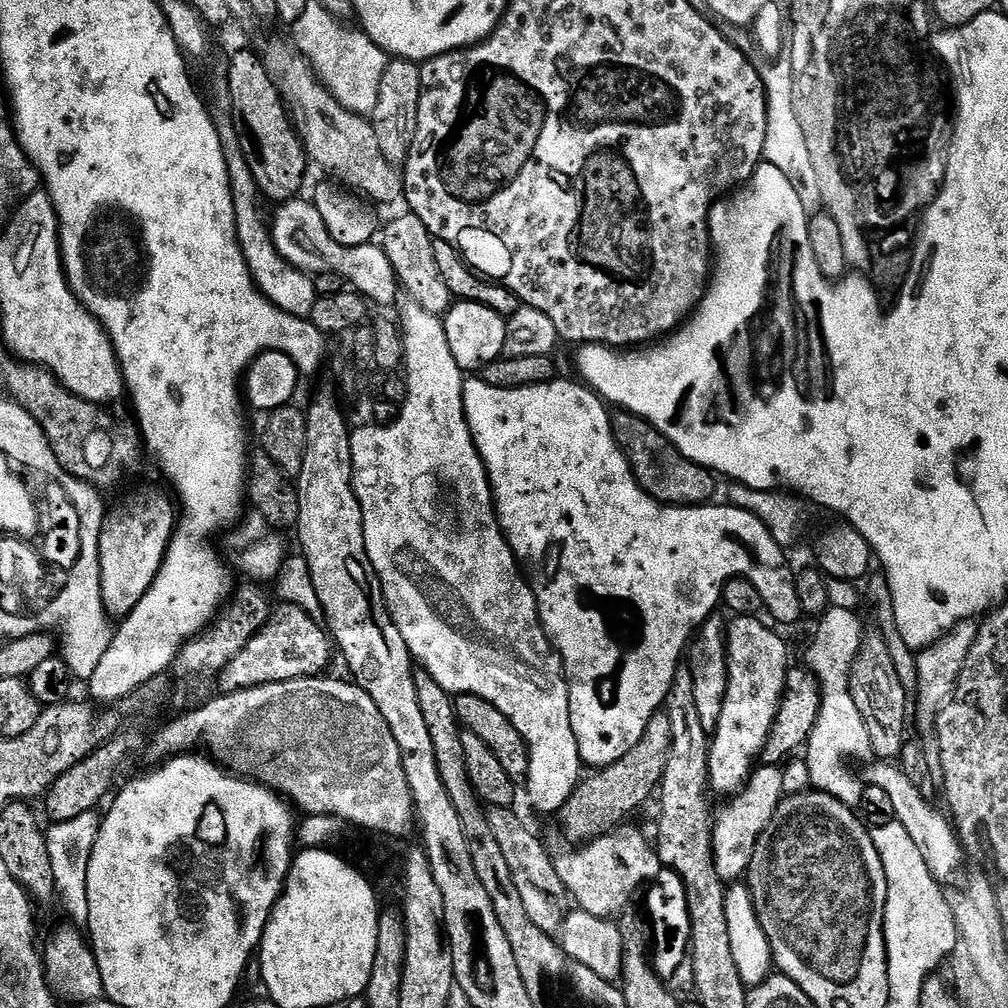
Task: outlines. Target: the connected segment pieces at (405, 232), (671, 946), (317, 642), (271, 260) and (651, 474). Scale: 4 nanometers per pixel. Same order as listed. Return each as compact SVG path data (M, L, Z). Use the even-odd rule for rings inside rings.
M411 212L388 223L385 230L383 227L382 247L387 257L390 258L391 266L394 267L397 283L406 290L405 295L417 301L424 310L441 317L452 305L452 295L438 269L438 262L434 255L434 238L426 230L421 219Z
M658 863L656 871L642 874L640 887L646 894L647 915L651 922L652 933L652 963L661 981L668 985L668 976L680 976L680 964L690 957L692 941L692 923L689 918L689 904L686 898L685 886L673 871Z
M281 603L273 611L266 627L251 638L245 649L220 671L218 677L219 691L227 694L229 692L238 692L245 688L257 688L270 682L286 682L290 678L319 676L329 671L328 663L331 662L332 656L334 657L334 645L321 623L312 619L309 614L298 606Z
M229 111L216 112L214 122L222 142L224 157L228 163L228 177L232 183L232 197L234 198L234 214L236 215L236 233L242 254L248 263L248 269L256 287L283 312L301 318L311 317L312 307L316 301L316 282L313 277L290 267L278 254L272 241L269 221L264 220L264 212L260 209L261 197L254 182L254 174L246 166L246 158L242 154L242 146L236 137L236 127Z
M623 410L613 411L611 418L616 443L623 447L634 478L646 495L665 506L699 506L715 497L712 495L716 492L717 477L701 464L683 456L649 420Z

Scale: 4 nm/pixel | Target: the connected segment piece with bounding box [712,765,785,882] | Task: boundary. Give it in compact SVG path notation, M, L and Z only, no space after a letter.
M759 765L744 788L731 799L717 815L712 827L712 854L715 870L725 882L739 881L749 868L757 838L773 820L783 800L783 774L779 765Z

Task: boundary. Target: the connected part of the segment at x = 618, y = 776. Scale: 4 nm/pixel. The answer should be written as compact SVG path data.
M661 710L650 718L638 746L626 750L618 762L599 769L592 777L581 779L574 794L558 813L560 828L569 845L583 846L590 840L621 827L631 812L636 812L648 799L657 795L660 779L666 770L666 758L670 754L670 718Z

